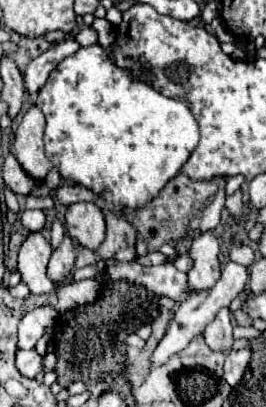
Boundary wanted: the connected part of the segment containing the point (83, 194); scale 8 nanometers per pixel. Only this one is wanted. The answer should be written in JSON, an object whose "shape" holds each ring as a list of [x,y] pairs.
{"shape":[[[61,185],[55,189],[55,199],[61,205],[73,205],[79,201],[97,201],[97,195],[81,185]]]}

